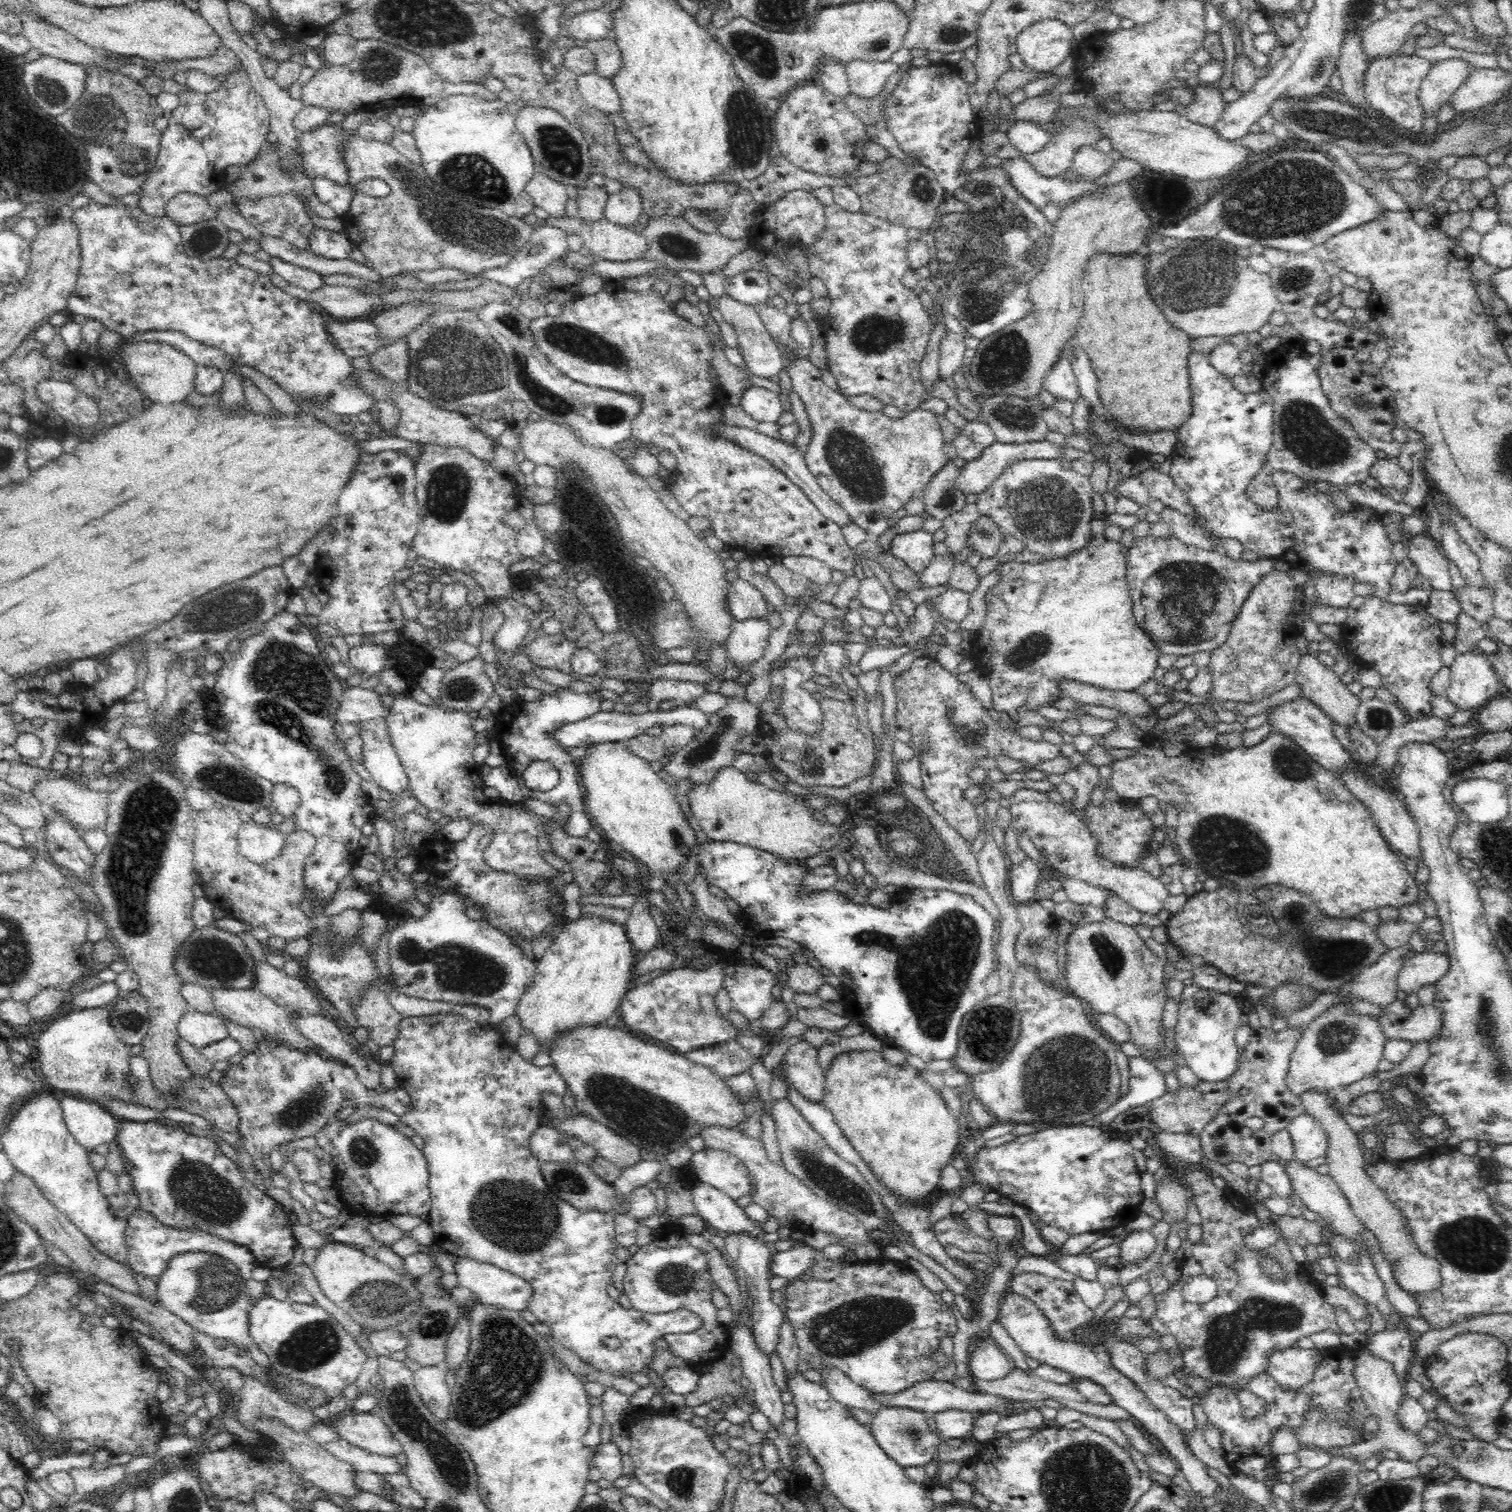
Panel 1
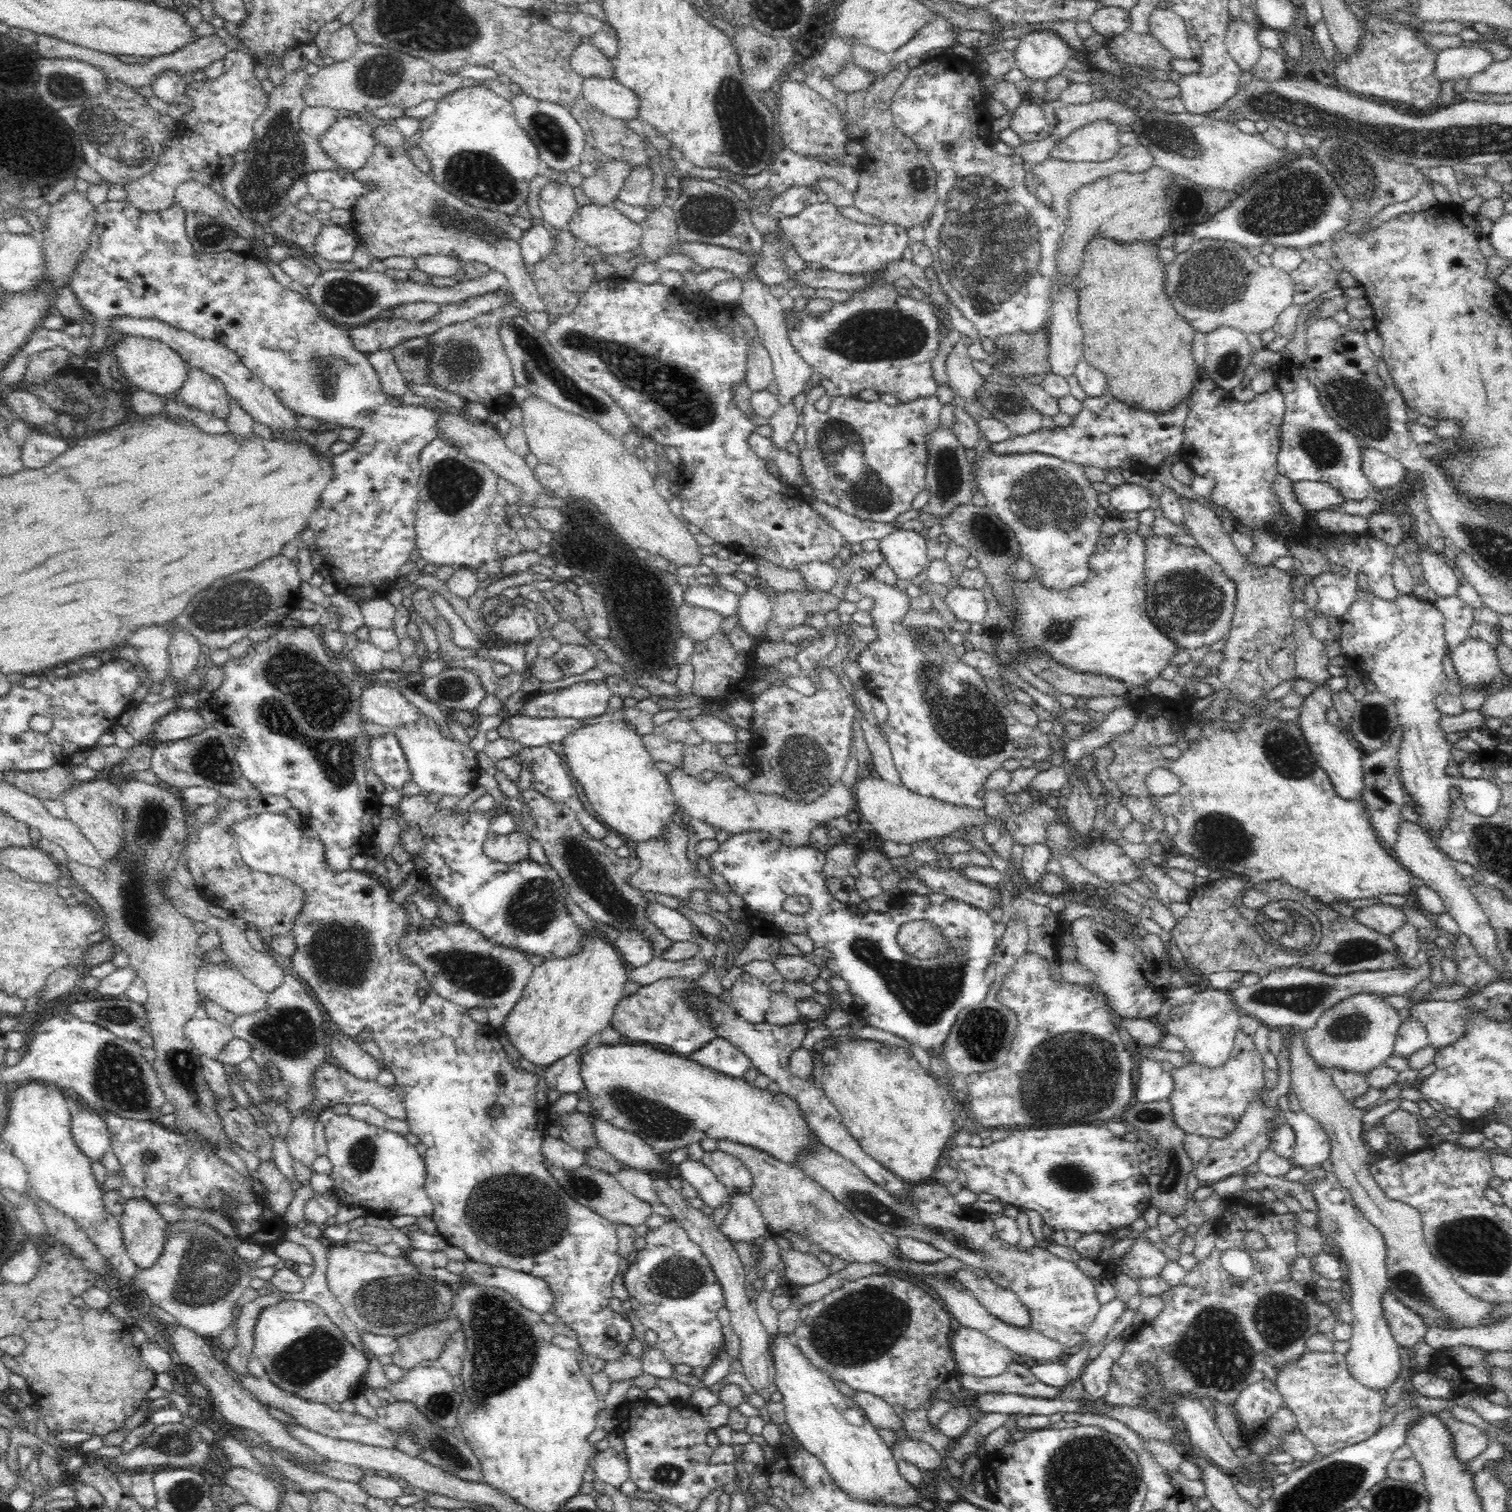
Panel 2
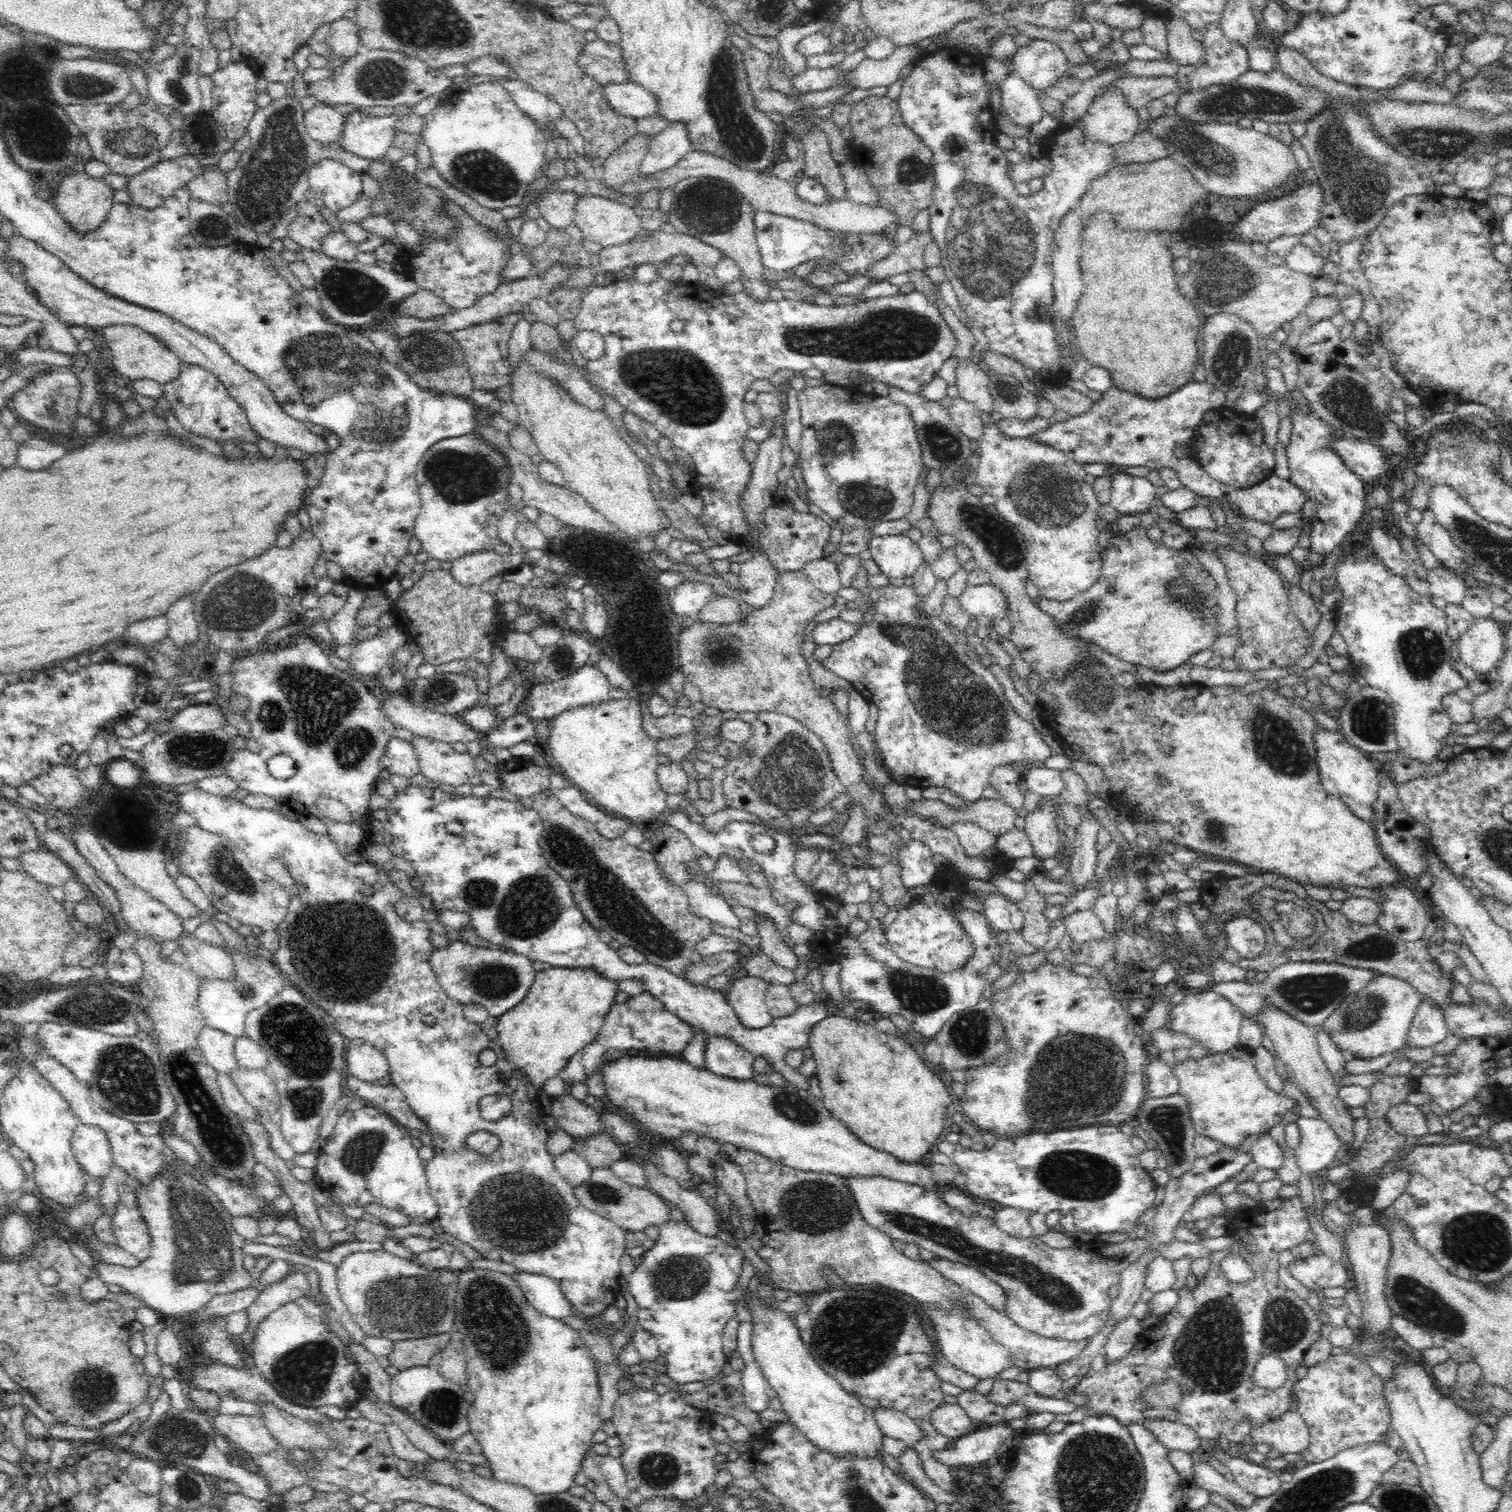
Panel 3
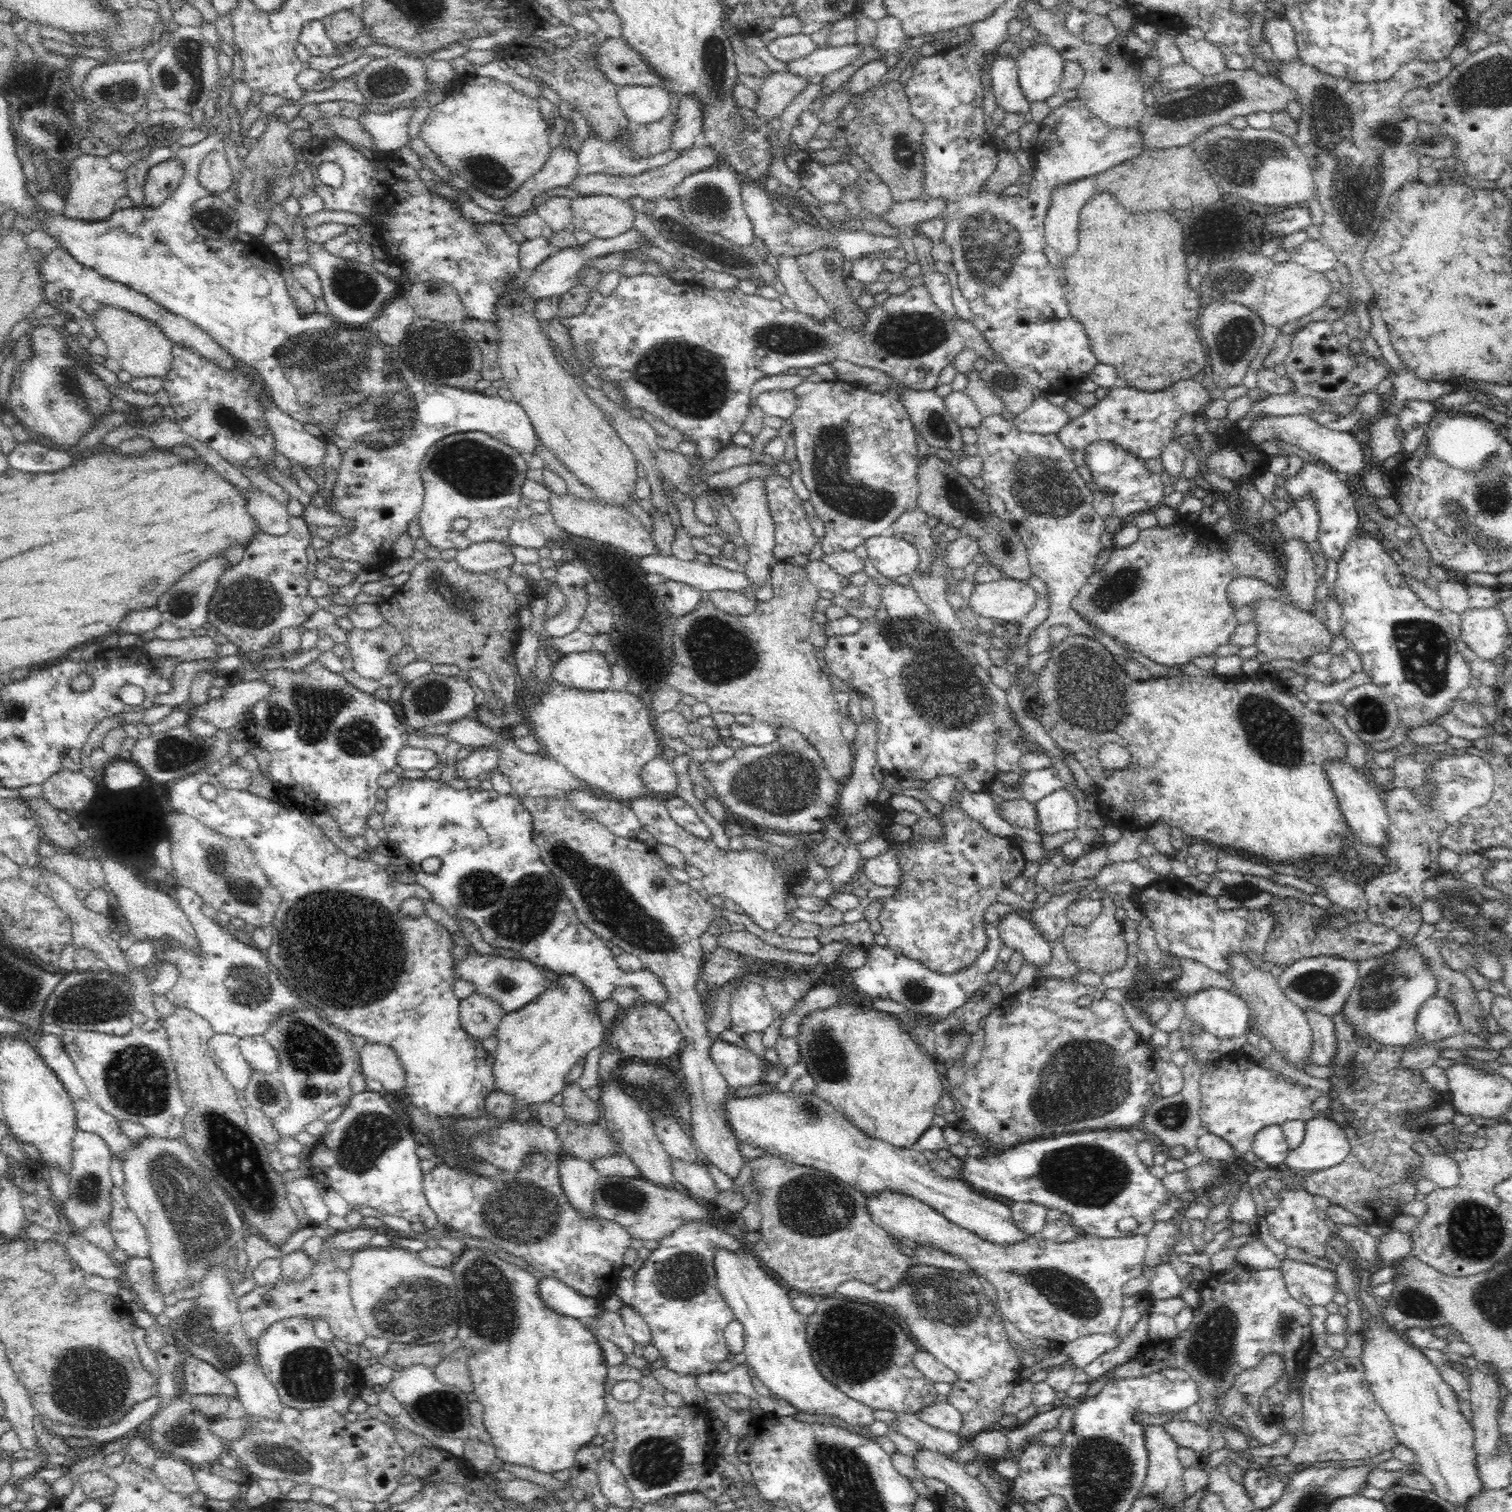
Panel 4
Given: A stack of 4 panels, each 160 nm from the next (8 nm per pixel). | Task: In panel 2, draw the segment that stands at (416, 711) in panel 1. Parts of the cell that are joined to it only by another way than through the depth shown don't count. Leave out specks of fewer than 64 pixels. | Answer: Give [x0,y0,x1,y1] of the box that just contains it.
[393,713,529,864]

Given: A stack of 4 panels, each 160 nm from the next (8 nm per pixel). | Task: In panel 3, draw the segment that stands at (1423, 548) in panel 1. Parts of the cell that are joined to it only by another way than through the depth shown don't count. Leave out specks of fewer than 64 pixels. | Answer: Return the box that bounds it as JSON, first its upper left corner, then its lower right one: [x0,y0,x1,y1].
[1425,564,1469,606]

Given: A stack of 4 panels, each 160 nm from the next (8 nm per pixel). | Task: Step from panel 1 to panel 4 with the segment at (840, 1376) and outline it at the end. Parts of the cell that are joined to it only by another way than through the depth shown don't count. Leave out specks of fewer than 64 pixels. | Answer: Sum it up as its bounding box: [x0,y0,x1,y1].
[892,1413,966,1456]

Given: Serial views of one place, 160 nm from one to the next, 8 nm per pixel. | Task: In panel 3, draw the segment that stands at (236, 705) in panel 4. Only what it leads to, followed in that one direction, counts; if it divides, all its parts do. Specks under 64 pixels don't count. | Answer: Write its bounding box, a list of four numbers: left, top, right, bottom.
[171,702,226,732]

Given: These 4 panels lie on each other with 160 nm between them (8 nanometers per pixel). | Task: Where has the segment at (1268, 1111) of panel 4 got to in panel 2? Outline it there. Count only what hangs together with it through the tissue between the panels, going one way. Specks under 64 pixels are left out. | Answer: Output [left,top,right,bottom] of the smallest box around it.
[1168,1030,1264,1139]

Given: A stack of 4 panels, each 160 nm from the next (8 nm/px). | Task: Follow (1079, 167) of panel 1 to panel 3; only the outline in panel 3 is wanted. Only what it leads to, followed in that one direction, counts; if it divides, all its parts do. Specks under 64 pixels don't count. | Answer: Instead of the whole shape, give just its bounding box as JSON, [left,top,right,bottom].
[1081,84,1140,146]

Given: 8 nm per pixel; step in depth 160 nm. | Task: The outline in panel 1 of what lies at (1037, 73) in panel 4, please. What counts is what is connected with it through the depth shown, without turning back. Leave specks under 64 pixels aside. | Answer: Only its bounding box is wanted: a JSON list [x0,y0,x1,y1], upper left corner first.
[1017,20,1076,72]

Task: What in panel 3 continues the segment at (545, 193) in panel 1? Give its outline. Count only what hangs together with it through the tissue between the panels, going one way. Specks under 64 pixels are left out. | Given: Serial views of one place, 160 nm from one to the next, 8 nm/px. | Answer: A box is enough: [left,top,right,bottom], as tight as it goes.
[539,191,576,228]

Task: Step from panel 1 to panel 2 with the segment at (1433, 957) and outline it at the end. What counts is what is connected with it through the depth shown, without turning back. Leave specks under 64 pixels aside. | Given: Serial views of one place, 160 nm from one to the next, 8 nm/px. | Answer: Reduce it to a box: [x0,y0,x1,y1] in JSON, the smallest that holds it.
[1230,963,1430,1030]

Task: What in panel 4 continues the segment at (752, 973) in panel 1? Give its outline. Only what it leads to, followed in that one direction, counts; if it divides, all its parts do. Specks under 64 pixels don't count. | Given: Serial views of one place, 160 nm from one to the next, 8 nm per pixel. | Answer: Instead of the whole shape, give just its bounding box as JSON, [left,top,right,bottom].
[729,982,777,1032]

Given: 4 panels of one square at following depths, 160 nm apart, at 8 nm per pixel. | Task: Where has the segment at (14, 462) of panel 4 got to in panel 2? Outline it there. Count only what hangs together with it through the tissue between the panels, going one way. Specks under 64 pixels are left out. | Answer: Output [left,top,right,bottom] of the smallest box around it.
[21,431,69,470]

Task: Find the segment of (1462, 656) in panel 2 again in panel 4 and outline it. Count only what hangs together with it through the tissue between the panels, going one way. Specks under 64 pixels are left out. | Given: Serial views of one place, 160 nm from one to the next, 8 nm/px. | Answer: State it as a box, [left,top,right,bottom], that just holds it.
[1460,606,1509,663]

